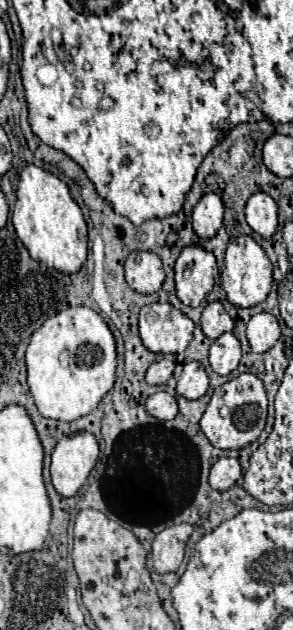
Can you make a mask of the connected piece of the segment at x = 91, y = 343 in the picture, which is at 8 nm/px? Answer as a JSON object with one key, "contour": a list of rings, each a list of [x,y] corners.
{"contour":[[[72,306],[48,318],[30,340],[26,350],[28,384],[42,416],[72,422],[90,414],[112,390],[116,380],[116,338],[98,312]]]}

